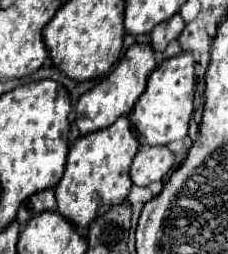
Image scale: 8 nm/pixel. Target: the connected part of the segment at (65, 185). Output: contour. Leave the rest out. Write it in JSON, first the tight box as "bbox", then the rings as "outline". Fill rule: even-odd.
{"bbox":[54,115,138,229],"outline":[[[126,115],[106,129],[78,137],[68,151],[64,177],[54,187],[58,211],[68,217],[68,221],[72,221],[78,229],[86,229],[98,215],[106,213],[106,209],[124,203],[132,187],[128,173],[138,147],[138,139],[134,137]]]}

